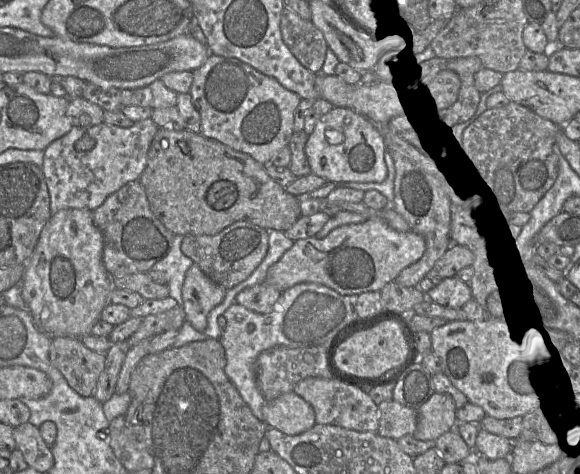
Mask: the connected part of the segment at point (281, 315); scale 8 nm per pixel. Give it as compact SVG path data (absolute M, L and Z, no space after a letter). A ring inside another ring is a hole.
M299 283L281 292L270 313L261 314L238 303L232 304L236 300L236 287L233 287L226 290L224 300L208 314L205 331L199 332L185 321L172 348L207 338L219 340L226 354L225 374L254 416L265 422L262 408L266 400L257 386L256 377L256 359L259 354L277 346L289 348L325 346L326 352L342 333L362 322L356 312L357 297L358 295L341 295L317 283ZM221 315L226 319L224 330L218 324L218 317Z

